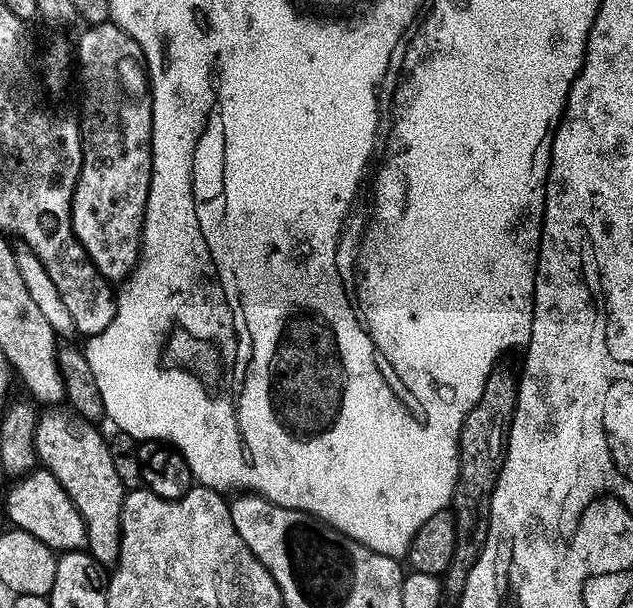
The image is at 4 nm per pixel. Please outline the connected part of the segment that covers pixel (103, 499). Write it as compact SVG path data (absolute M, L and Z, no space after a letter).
M73 413L46 414L37 419L34 442L37 461L63 486L64 492L79 510L86 529L85 549L103 567L117 563L118 545L122 535L122 501L127 491L122 485L116 468L112 468L112 456L107 439L102 438L95 423Z

